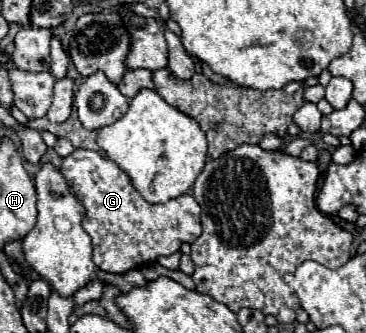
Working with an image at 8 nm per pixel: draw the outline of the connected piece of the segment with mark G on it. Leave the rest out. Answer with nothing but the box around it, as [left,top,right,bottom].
[60,149,200,273]

